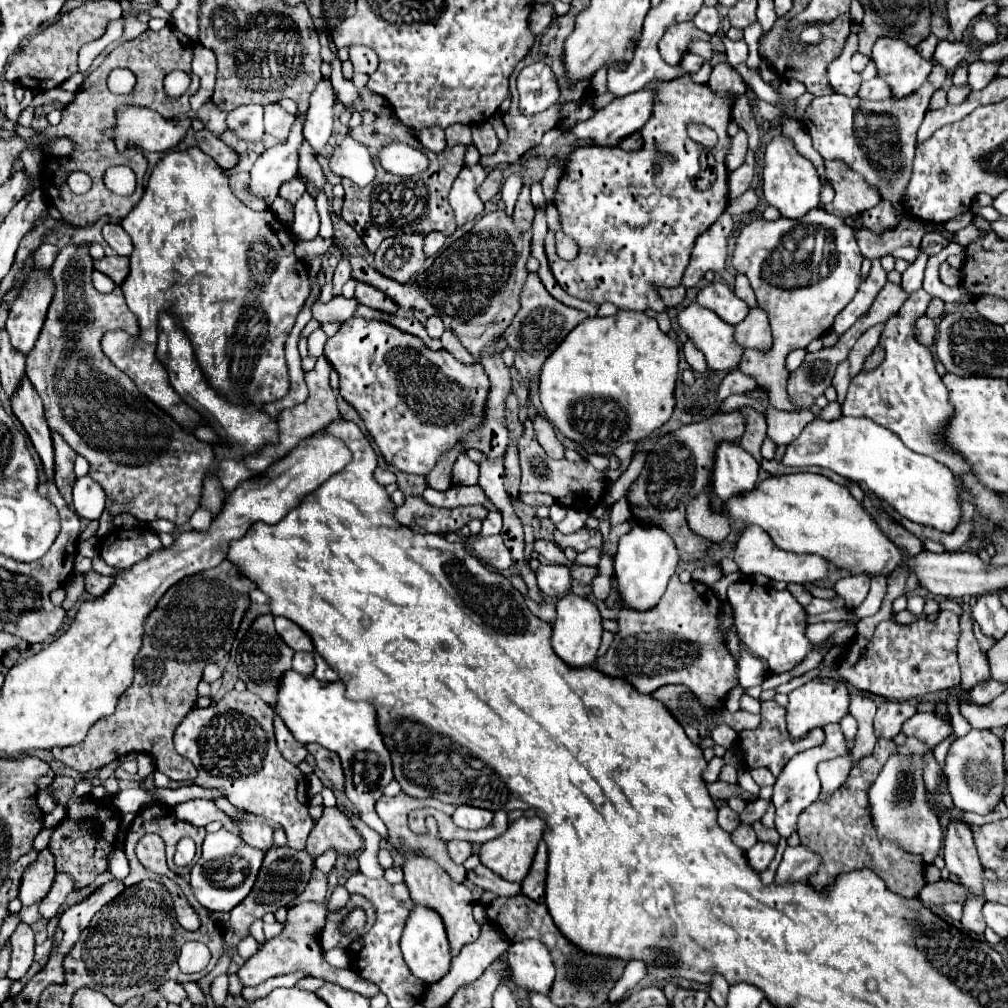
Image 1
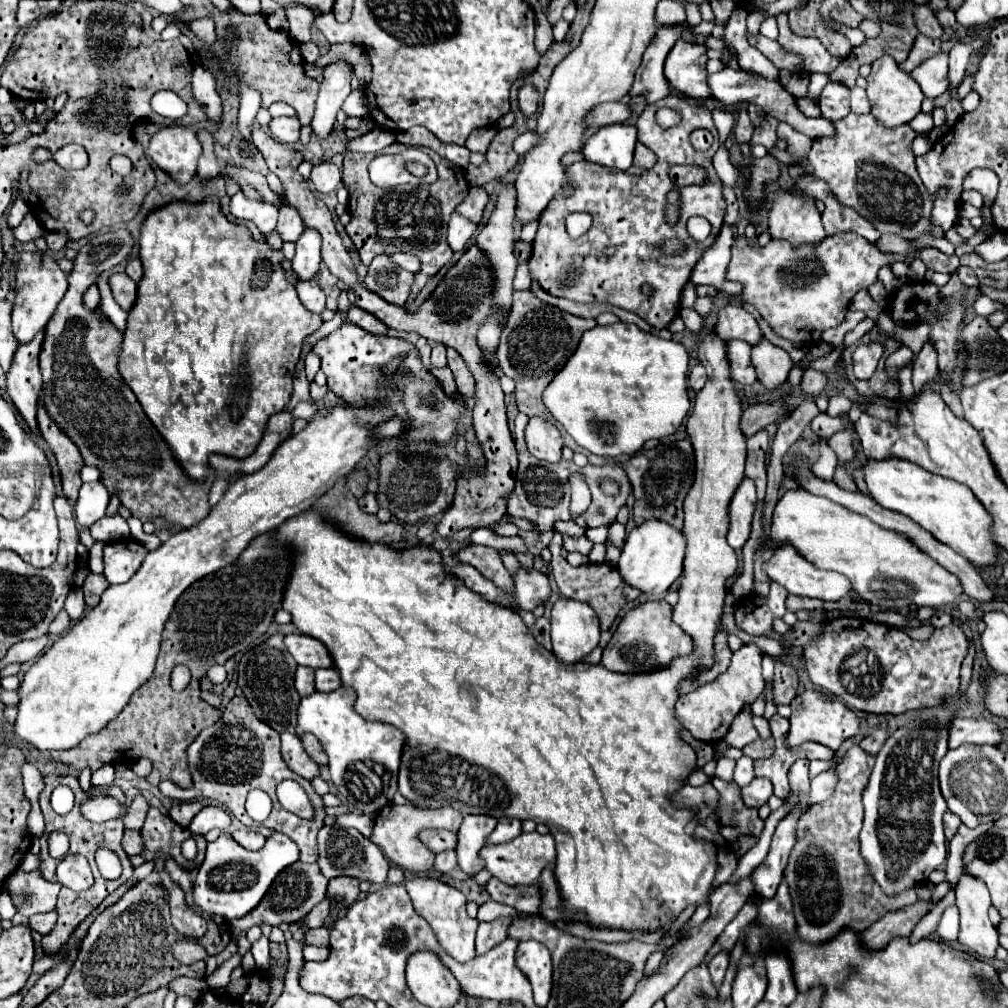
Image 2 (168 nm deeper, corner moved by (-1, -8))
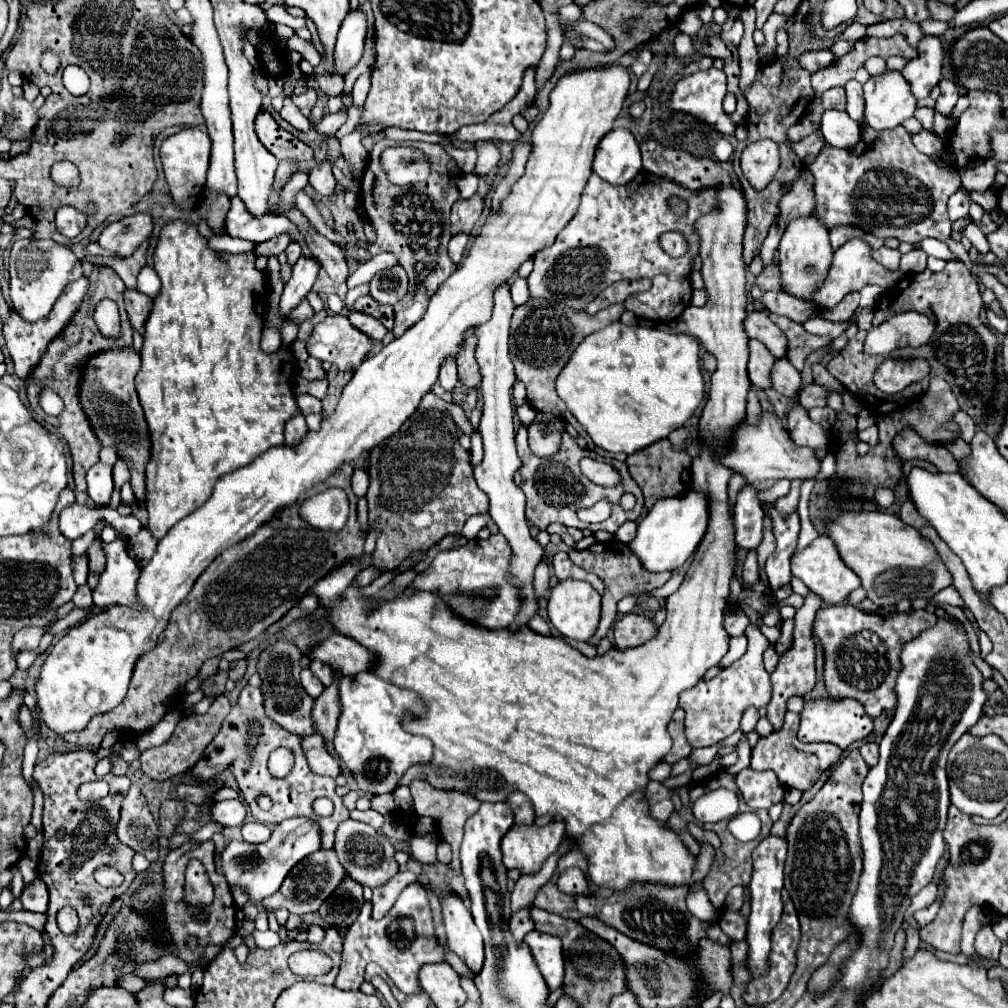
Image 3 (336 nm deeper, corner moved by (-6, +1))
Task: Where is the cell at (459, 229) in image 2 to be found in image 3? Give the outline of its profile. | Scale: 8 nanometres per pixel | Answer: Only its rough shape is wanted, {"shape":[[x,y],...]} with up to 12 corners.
{"shape":[[468,235],[450,239],[448,255],[452,263],[460,263],[468,245]]}

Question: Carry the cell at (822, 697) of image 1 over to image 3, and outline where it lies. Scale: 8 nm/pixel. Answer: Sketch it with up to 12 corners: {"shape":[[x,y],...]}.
{"shape":[[858,699],[806,701],[802,743],[848,749],[874,729]]}

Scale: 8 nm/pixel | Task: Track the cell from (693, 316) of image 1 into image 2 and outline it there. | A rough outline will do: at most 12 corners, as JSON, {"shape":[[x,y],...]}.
{"shape":[[727,340],[731,378],[741,384],[755,382],[751,346]]}

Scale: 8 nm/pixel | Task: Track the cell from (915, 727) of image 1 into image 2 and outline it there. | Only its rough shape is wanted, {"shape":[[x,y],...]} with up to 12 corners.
{"shape":[[955,718],[949,750],[961,744],[999,744],[985,718]]}

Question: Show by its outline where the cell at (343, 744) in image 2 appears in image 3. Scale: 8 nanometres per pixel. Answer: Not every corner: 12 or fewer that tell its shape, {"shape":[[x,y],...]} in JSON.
{"shape":[[374,673],[340,681],[334,749],[359,789],[393,792],[432,741],[414,691]]}

